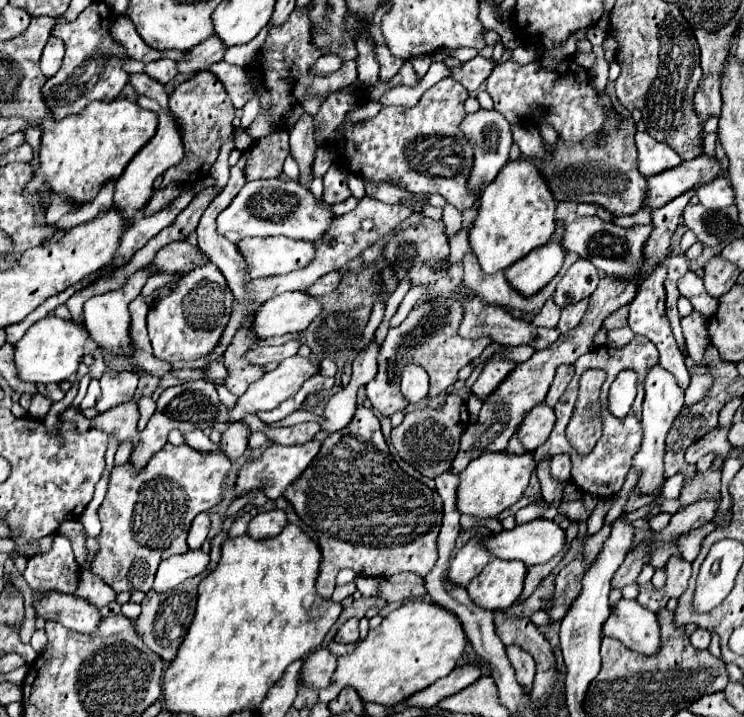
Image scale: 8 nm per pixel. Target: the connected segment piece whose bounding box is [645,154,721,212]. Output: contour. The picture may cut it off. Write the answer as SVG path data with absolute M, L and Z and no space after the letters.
M699 156L689 162L681 162L675 168L669 168L657 176L647 178L647 200L645 210L655 210L665 206L669 200L679 194L691 190L693 186L705 184L705 180L713 180L721 174L721 166L717 160L709 160L709 156Z

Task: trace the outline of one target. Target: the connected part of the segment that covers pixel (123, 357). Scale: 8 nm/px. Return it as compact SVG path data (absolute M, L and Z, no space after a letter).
M143 268L135 274L131 274L127 278L127 282L113 292L105 292L99 296L93 296L85 302L83 306L83 316L85 316L85 328L89 332L89 336L99 344L99 348L111 352L111 362L109 362L109 370L113 372L113 376L117 376L119 372L135 372L135 364L129 360L135 352L131 336L129 336L129 322L131 322L131 314L129 314L129 304L139 296L141 288L145 286L149 278L149 270Z

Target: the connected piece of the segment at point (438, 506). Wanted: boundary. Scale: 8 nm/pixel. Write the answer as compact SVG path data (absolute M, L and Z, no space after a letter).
M359 406L355 418L335 434L329 434L319 454L307 466L305 476L299 476L283 496L289 500L297 516L317 532L319 548L323 554L321 580L317 582L317 592L325 598L335 590L335 576L339 568L351 568L359 576L389 578L399 572L415 572L425 576L437 562L437 536L443 520L443 502L435 488L407 476L393 456L381 434L379 418L369 410Z

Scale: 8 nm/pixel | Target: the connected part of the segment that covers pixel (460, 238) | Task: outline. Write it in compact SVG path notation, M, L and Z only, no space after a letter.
M461 229L454 237L450 238L449 245L450 245L451 253L450 253L449 264L447 264L447 268L450 265L462 261L467 250L470 249L469 241L468 241L468 232L465 229Z

